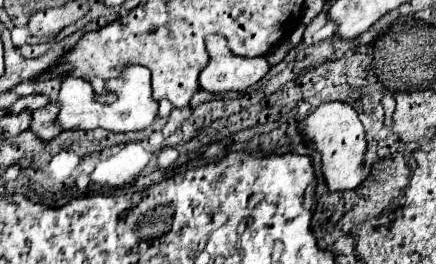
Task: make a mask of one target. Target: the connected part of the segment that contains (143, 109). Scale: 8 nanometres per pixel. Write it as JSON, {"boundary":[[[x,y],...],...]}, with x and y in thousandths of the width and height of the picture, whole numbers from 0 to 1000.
{"boundary":[[[294,239],[280,254],[280,284],[243,307],[243,337],[266,360],[261,390],[229,390],[220,383],[220,352],[211,337],[211,314],[202,299],[156,284],[142,299],[142,337],[133,352],[133,443],[128,466],[147,489],[252,489],[261,504],[294,504],[294,496],[330,496],[349,473],[362,390],[349,375],[344,345],[344,269],[326,246]]]}

